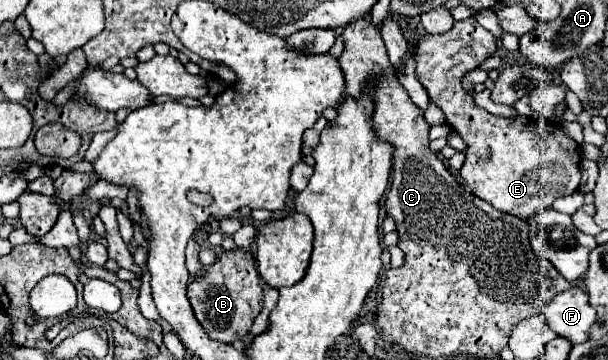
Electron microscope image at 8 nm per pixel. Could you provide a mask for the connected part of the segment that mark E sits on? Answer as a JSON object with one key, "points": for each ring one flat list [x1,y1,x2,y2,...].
{"points":[[474,17,456,21,448,33,426,35,424,39,420,39,418,49,416,49,416,75,420,83,426,87,430,99,444,111,446,121,450,121,450,127,468,143,468,149,464,151,466,161,460,169,460,175,466,187,470,187,470,191,476,197,488,201,494,209,502,213,510,213,520,219,530,219,534,217,534,213,550,207,554,199,566,197,578,191,580,177,582,177,580,151,578,151,578,143,566,137,558,123,554,125,552,121,542,121,534,117,516,117,516,119,496,117,474,103,472,95,468,95,462,89,462,71,476,69,476,65,482,63,486,57,490,57,494,51,496,51,494,35,482,25,478,25]]}

